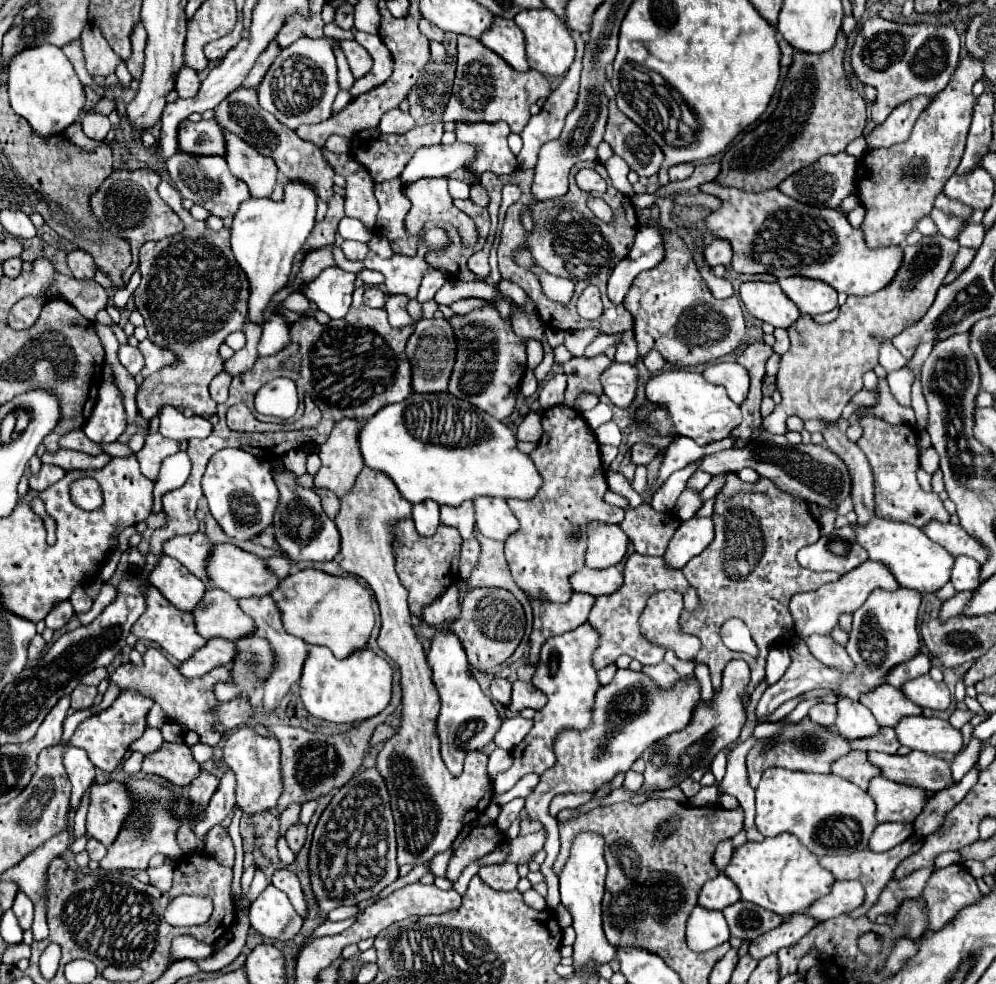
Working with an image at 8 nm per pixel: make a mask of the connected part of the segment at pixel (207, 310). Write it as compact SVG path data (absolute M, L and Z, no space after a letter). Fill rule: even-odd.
M160 182L158 192L184 222L184 232L142 246L142 282L134 290L134 304L144 316L148 338L158 342L158 346L176 350L176 354L180 354L180 366L170 366L168 370L148 376L138 388L136 402L146 420L150 420L162 404L192 408L198 416L208 418L216 414L216 402L210 398L208 386L210 380L224 370L224 362L216 362L218 348L228 334L242 330L248 312L250 286L230 250L230 228L224 226L220 232L214 232L206 222L194 220L182 206L180 192L170 182Z

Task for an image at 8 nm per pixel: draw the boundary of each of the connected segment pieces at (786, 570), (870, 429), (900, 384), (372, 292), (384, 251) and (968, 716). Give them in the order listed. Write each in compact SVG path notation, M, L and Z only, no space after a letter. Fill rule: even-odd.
M722 490L716 496L714 516L716 538L696 558L692 558L684 568L684 576L692 588L698 590L700 606L690 612L682 610L680 628L686 634L698 636L702 646L692 658L696 664L706 664L712 676L712 688L718 692L722 684L722 670L732 658L744 658L750 666L750 684L744 694L746 704L752 690L764 680L764 666L770 648L790 646L782 640L786 634L794 636L794 622L788 610L788 602L794 594L818 590L826 582L834 582L840 576L834 572L816 574L804 570L796 562L796 552L820 538L820 526L812 518L810 508L804 500L790 494L756 494L738 492L732 498ZM728 618L740 618L752 630L754 642L760 648L760 658L748 658L746 654L730 652L720 640L720 626Z
M876 418L860 420L864 434L856 442L866 454L868 462L874 468L874 500L876 500L876 516L896 522L906 522L912 526L926 526L932 520L948 522L950 514L946 512L942 500L934 492L924 492L916 482L916 466L918 466L918 446L916 446L916 430L912 426L888 426L886 422L878 422Z
M908 364L904 368L892 372L892 394L898 398L900 404L910 406L910 386L912 386L914 378L916 376Z
M370 286L370 288L366 288L366 292L364 292L364 302L366 302L370 308L384 308L386 298L388 298L388 292L384 292L382 288L376 288L376 286Z
M374 234L374 238L370 240L368 248L374 250L376 254L380 254L382 258L392 258L392 254L394 254L392 248L390 248L390 244L388 244L388 240L386 240L386 238L380 238L378 234Z
M954 710L948 722L950 722L952 726L956 726L956 728L962 728L962 726L968 724L974 716L976 716L976 714L974 714L972 710Z

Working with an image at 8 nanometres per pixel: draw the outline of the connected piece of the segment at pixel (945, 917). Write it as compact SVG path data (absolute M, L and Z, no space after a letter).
M936 870L920 894L924 910L928 912L926 932L940 930L980 896L976 880L970 874L948 874L948 870Z

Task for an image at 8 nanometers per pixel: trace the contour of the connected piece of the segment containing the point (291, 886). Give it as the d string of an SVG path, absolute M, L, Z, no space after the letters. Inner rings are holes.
M282 868L282 870L276 870L276 874L272 876L272 884L274 884L278 890L282 890L282 892L290 898L292 906L296 908L296 912L298 912L302 918L306 918L308 906L306 906L304 892L302 892L302 888L300 888L298 876L296 876L294 872Z

